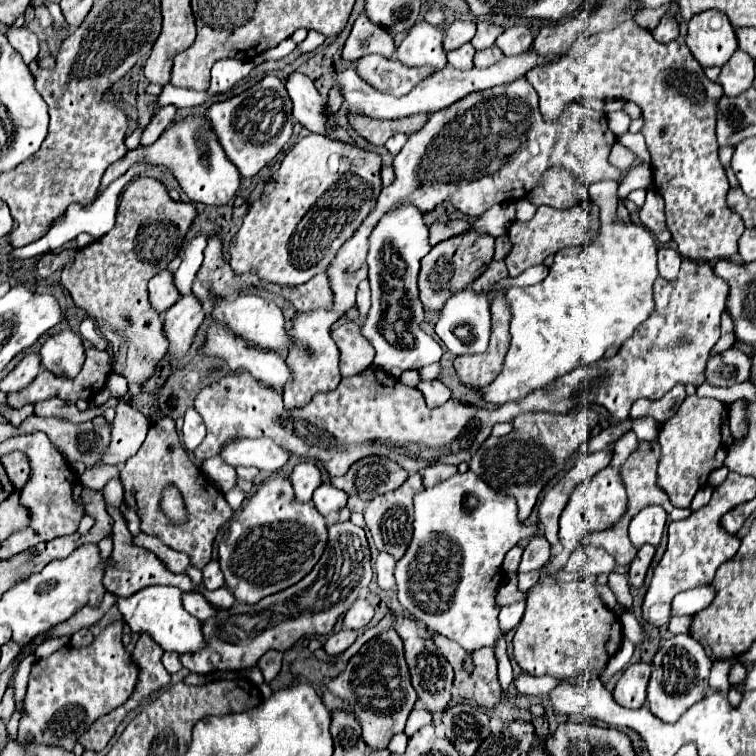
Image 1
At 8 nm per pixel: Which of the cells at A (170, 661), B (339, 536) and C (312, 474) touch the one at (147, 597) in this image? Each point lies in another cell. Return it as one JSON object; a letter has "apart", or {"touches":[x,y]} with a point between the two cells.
{"A":{"touches":[173,651]},"B":{"touches":[203,641]},"C":"apart"}

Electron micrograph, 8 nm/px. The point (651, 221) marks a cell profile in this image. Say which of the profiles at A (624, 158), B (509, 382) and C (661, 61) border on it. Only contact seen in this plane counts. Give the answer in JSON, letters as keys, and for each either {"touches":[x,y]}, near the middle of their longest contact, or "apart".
{"A":"apart","B":{"touches":[650,231]},"C":{"touches":[663,211]}}

